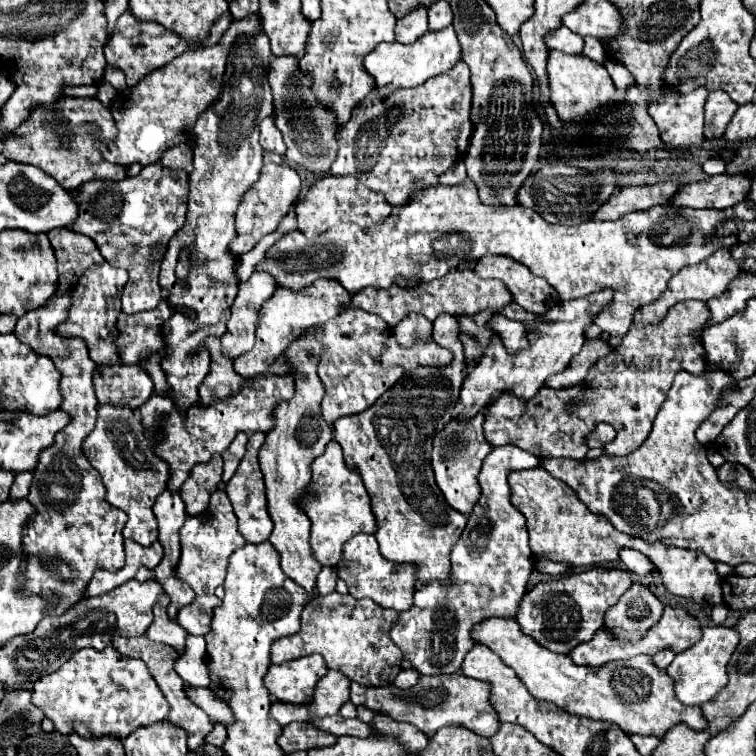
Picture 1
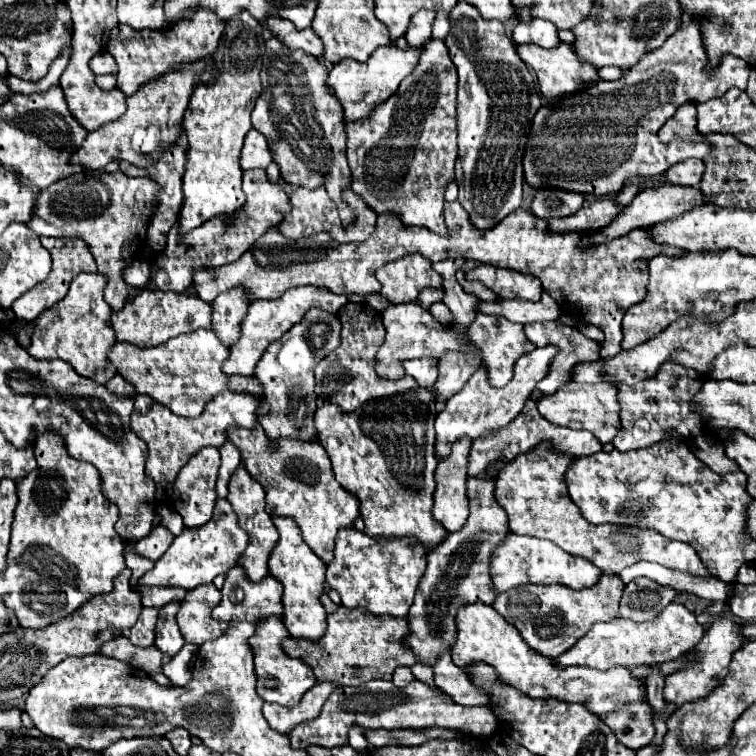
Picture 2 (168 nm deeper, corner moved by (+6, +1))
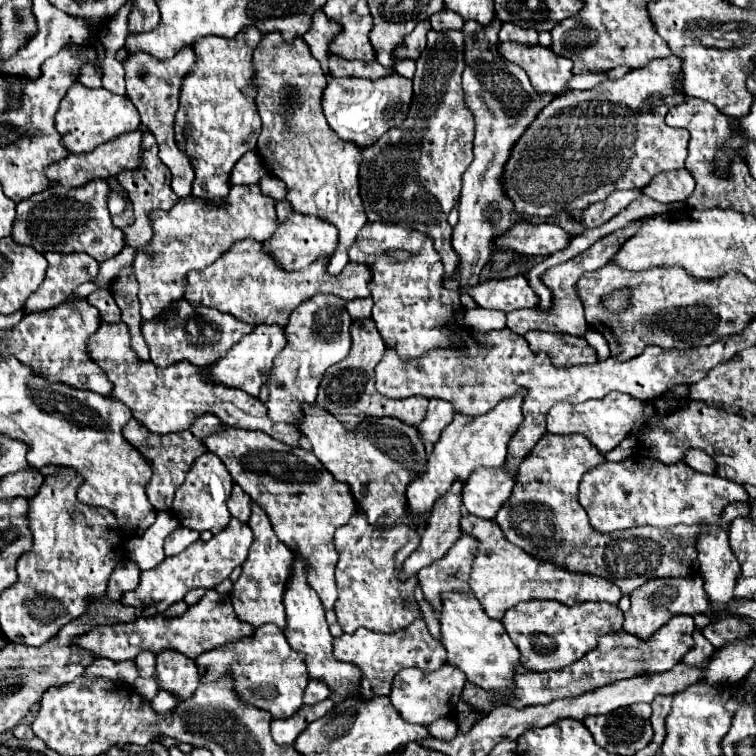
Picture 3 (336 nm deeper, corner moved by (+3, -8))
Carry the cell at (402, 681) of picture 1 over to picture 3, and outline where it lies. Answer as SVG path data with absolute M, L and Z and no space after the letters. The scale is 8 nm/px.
M447 662L439 670L433 670L433 672L425 672L419 668L405 668L405 670L397 672L393 686L391 686L389 700L391 700L393 708L397 708L397 712L401 714L403 720L427 726L437 718L445 718L445 716L453 714L455 704L461 696L463 684L465 684L465 674L461 674L459 668L453 668Z

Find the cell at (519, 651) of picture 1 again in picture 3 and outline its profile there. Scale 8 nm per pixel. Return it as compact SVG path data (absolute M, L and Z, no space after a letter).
M445 592L441 602L441 644L447 650L447 662L465 672L469 682L489 692L505 692L509 696L513 688L513 670L515 666L521 666L521 662L519 652L509 640L503 624L489 618L477 600L473 600L473 596L465 596L463 592Z

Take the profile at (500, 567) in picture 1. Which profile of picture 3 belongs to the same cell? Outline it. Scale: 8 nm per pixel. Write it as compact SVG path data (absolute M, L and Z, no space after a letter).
M461 536L457 544L431 566L419 570L417 578L423 588L425 600L433 606L435 616L441 616L441 592L465 592L471 594L469 588L469 572L473 564L473 548L477 542L471 536Z

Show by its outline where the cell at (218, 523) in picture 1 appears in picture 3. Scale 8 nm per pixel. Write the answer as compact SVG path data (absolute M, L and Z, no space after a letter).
M239 520L229 522L229 526L215 534L209 542L197 540L191 546L187 546L183 552L175 554L175 556L167 556L159 566L147 570L141 574L141 582L135 590L127 592L125 596L121 596L121 604L135 608L135 616L153 616L157 612L165 612L171 604L179 602L189 590L193 588L215 588L217 584L221 584L233 568L241 566L247 558L249 546L253 542L253 534L251 528L247 524L241 524Z

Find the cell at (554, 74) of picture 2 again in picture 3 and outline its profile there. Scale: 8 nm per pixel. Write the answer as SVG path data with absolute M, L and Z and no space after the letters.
M507 40L507 42L499 42L497 46L505 60L521 66L527 72L531 86L539 94L563 92L567 80L573 76L571 60L555 56L549 48L543 48L539 44L527 46L527 44L517 44Z

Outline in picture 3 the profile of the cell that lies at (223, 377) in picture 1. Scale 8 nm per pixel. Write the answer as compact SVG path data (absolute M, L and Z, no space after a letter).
M123 322L105 324L89 338L89 356L105 370L113 382L111 396L121 400L133 414L133 418L155 434L183 432L191 426L195 416L215 414L223 424L245 428L245 430L263 430L279 442L289 444L291 448L299 446L301 432L295 424L275 424L267 416L267 408L259 398L253 398L241 390L217 386L201 378L201 368L189 364L187 360L175 362L167 368L157 368L153 362L141 362L129 346L129 330Z

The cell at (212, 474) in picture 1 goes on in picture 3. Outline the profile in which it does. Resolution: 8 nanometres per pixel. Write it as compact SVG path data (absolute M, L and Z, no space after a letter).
M205 452L203 456L199 456L195 460L195 464L191 466L181 488L177 488L175 500L173 500L173 512L185 528L191 528L197 532L211 530L213 534L217 534L217 532L225 530L231 520L231 514L227 510L227 498L229 498L231 488L233 488L233 480L231 480L225 464L215 454Z

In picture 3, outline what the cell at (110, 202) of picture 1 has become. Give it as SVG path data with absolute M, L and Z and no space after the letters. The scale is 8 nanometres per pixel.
M93 180L81 188L51 186L45 192L33 194L17 204L17 224L13 224L11 238L37 252L85 252L97 262L113 258L125 244L123 232L111 226L107 192L109 184L105 180Z

